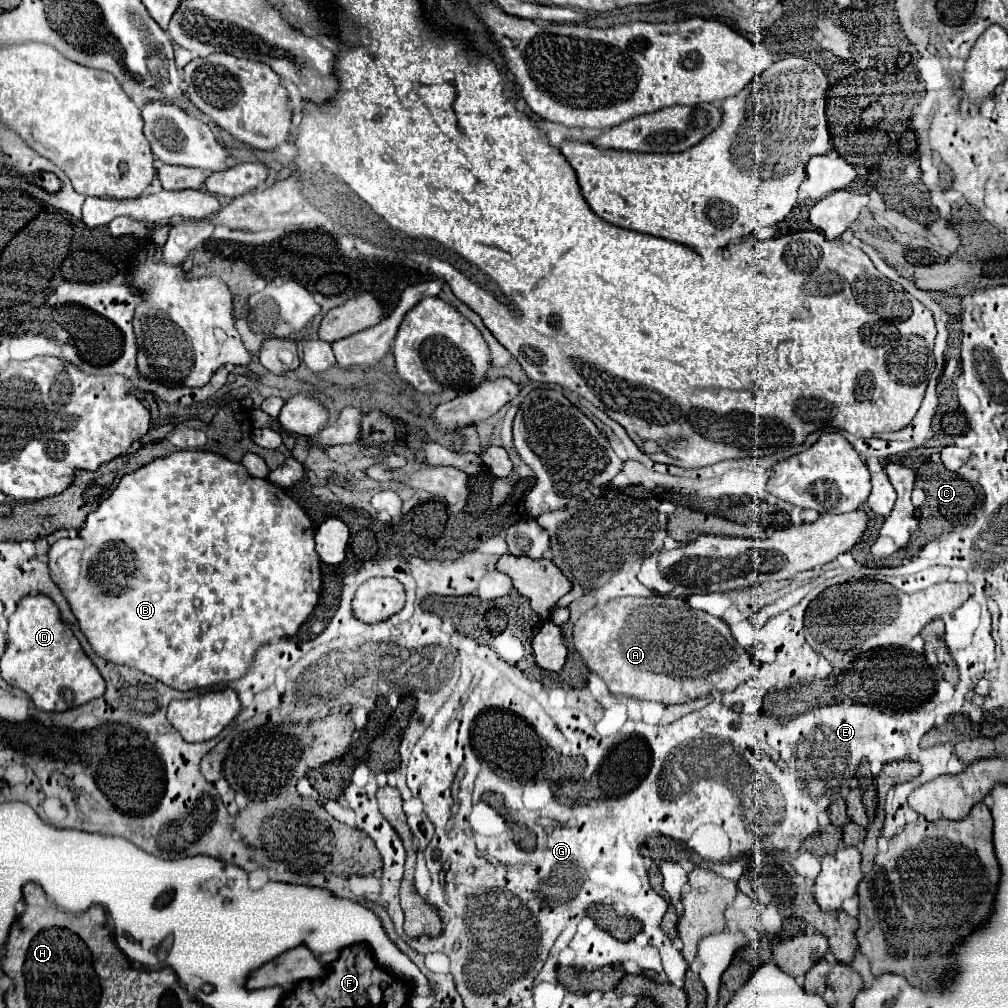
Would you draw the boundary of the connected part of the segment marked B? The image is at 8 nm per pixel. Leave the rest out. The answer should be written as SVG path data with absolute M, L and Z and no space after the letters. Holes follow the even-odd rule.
M174 452L124 476L110 494L110 498L106 498L94 512L86 516L86 522L76 538L62 538L50 548L48 566L52 580L64 592L74 616L78 618L82 634L88 638L98 656L114 664L140 670L170 688L196 690L240 678L242 674L246 674L256 650L264 642L282 636L294 636L300 624L310 616L318 602L322 576L320 558L314 550L314 530L316 528L306 512L282 488L274 486L268 480L248 476L242 464L230 462L228 458L212 452ZM64 556L68 560L66 568L58 564L58 560Z

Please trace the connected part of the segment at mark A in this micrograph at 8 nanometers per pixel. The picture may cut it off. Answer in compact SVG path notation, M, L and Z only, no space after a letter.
M614 598L590 608L574 622L574 648L614 696L660 704L684 704L712 690L732 692L758 670L756 660L736 644L720 618L694 608L652 612L642 606L642 598Z

